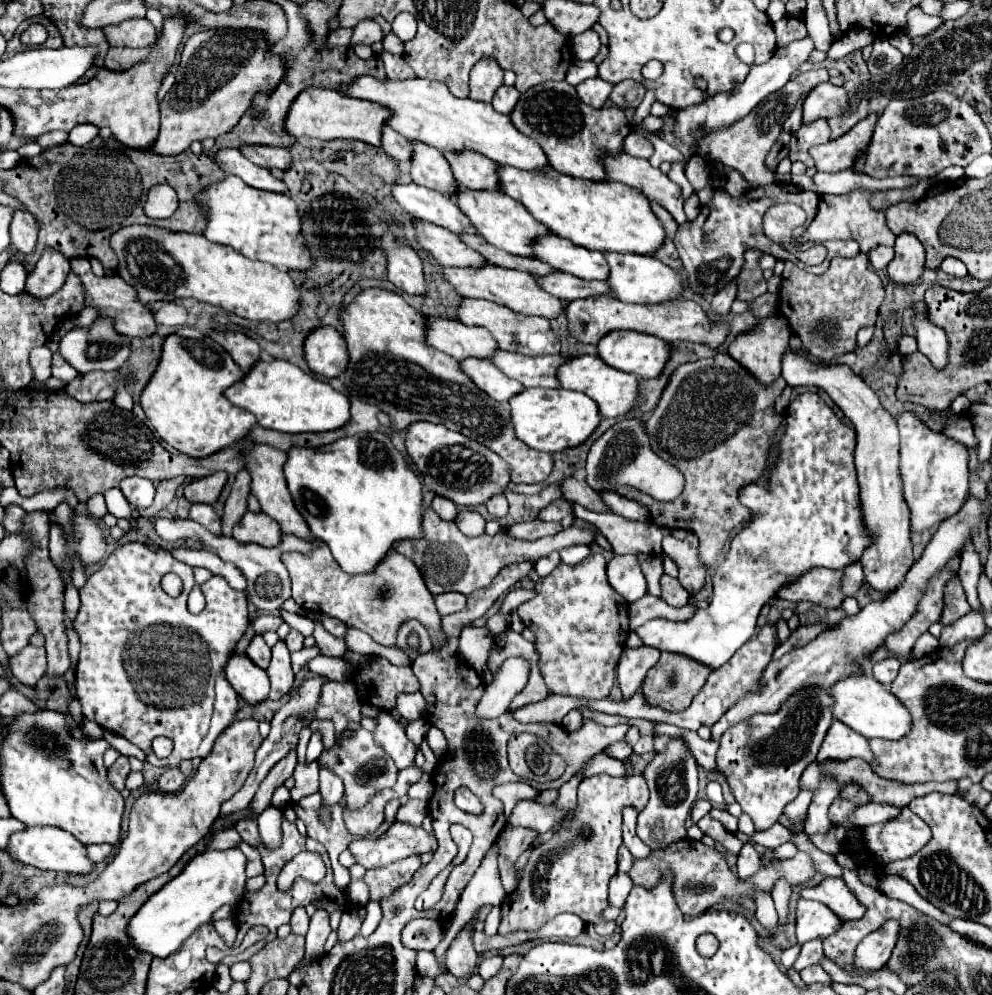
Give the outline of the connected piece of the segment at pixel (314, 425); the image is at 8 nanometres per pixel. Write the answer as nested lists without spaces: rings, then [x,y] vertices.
[[[257,360],[257,368],[249,368],[245,376],[231,384],[223,396],[235,406],[255,414],[257,424],[277,432],[325,432],[337,430],[349,422],[349,400],[323,380],[305,374],[287,360]]]

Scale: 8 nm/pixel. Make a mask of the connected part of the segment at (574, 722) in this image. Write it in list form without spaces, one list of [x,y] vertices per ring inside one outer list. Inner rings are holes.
[[[573,710],[573,712],[569,712],[569,714],[563,718],[561,724],[563,724],[563,728],[565,728],[567,732],[575,732],[575,730],[581,728],[581,724],[583,724],[583,716],[581,716],[581,712]]]

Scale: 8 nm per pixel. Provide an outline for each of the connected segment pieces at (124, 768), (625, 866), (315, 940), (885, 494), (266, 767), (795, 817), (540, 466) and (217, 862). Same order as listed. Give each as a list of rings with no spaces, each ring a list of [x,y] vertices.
[[[119,756],[115,764],[109,768],[109,780],[113,786],[125,786],[125,780],[129,776],[129,760],[127,756]]]
[[[623,844],[621,848],[619,848],[619,858],[617,858],[617,864],[619,864],[619,872],[629,872],[631,870],[631,866],[633,866],[633,854],[627,850],[627,846]]]
[[[317,910],[311,918],[311,926],[307,932],[307,950],[305,950],[305,960],[313,962],[325,954],[323,946],[327,936],[331,934],[329,926],[329,914],[325,910]]]
[[[787,348],[787,352],[783,354],[781,374],[789,386],[823,388],[829,394],[829,398],[843,410],[843,414],[853,422],[853,428],[857,434],[855,468],[857,468],[859,488],[861,488],[859,496],[863,504],[865,530],[871,540],[871,544],[865,548],[861,556],[861,564],[863,564],[865,578],[873,588],[885,594],[893,592],[913,564],[909,508],[903,500],[901,478],[899,478],[899,432],[897,432],[895,418],[881,406],[877,394],[863,382],[863,378],[857,376],[845,364],[837,364],[837,366],[815,364],[813,360],[799,356],[795,350]]]
[[[309,678],[309,680],[305,680],[303,686],[297,690],[297,694],[295,694],[285,706],[281,706],[281,710],[273,716],[273,720],[271,720],[271,732],[269,732],[269,736],[263,740],[263,744],[261,744],[259,750],[257,750],[253,772],[249,772],[245,786],[243,786],[231,800],[227,800],[227,802],[223,804],[225,812],[237,812],[237,810],[247,808],[247,806],[251,804],[251,800],[253,800],[253,796],[255,796],[255,792],[257,792],[261,780],[269,774],[269,770],[271,770],[283,756],[287,756],[289,750],[293,750],[293,748],[297,746],[299,730],[301,730],[305,724],[309,724],[309,722],[313,720],[313,710],[315,710],[315,704],[317,704],[321,686],[323,686],[323,678]]]
[[[801,790],[799,796],[785,806],[783,814],[785,814],[791,822],[799,822],[799,820],[803,820],[803,816],[807,814],[809,804],[811,804],[811,792],[809,792],[809,790]]]
[[[367,288],[349,306],[341,308],[339,320],[349,352],[349,366],[343,374],[349,392],[387,412],[397,430],[405,430],[415,420],[443,424],[497,452],[511,466],[513,482],[533,484],[549,476],[553,468],[551,454],[527,450],[515,438],[509,424],[509,406],[491,400],[459,370],[457,360],[425,342],[423,314],[399,294]]]
[[[227,848],[227,850],[205,850],[201,854],[197,854],[195,858],[191,858],[183,872],[179,876],[175,876],[169,884],[165,884],[159,892],[155,892],[143,906],[141,910],[133,916],[133,920],[129,922],[129,936],[133,938],[133,946],[141,952],[149,952],[153,956],[165,958],[173,952],[177,952],[183,942],[187,938],[191,938],[191,934],[195,930],[199,930],[203,924],[209,924],[213,920],[213,914],[225,906],[225,904],[239,904],[241,902],[241,894],[245,892],[245,856],[239,848]]]

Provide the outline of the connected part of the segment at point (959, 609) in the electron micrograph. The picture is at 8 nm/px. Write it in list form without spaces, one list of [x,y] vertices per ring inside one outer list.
[[[953,574],[947,582],[945,582],[945,588],[943,588],[943,594],[945,594],[945,608],[943,608],[943,614],[941,614],[941,624],[951,624],[955,622],[957,618],[965,616],[971,606],[967,604],[967,598],[965,598],[965,590],[961,586],[961,580],[959,580],[959,574]]]

